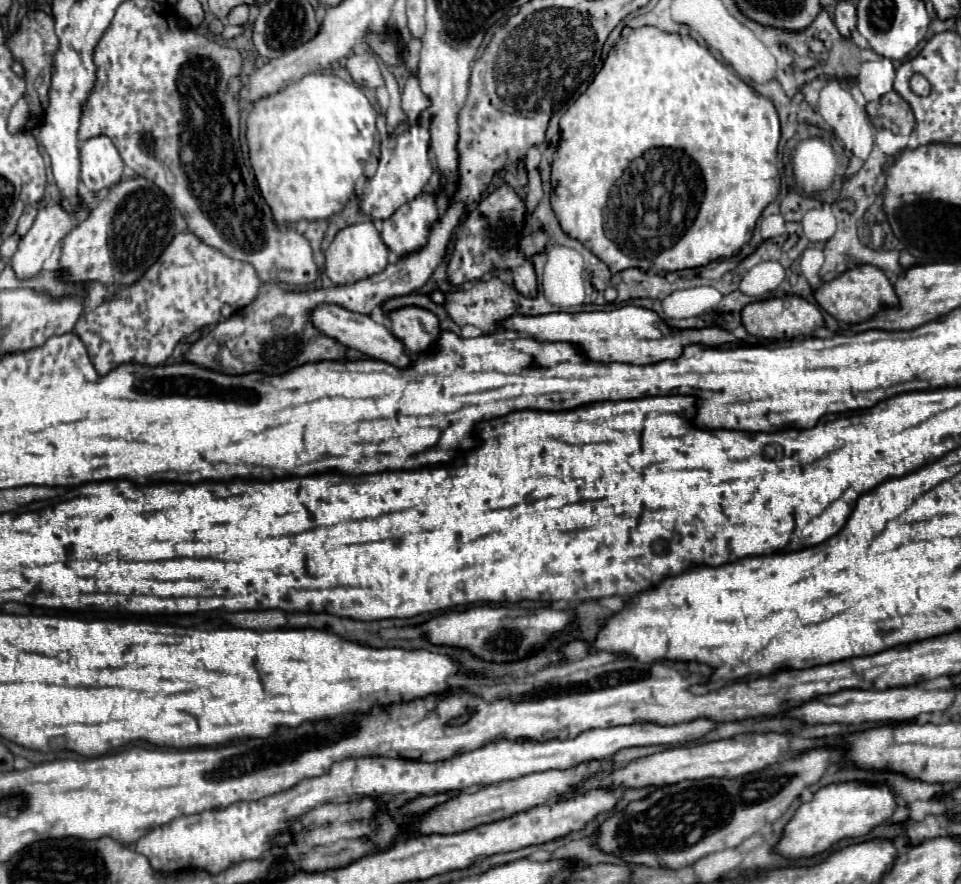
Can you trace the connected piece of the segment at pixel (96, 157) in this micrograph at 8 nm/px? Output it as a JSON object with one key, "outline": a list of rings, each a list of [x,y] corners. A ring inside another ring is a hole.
{"outline":[[[98,135],[80,145],[80,179],[94,191],[102,193],[120,181],[124,161],[108,135]]]}

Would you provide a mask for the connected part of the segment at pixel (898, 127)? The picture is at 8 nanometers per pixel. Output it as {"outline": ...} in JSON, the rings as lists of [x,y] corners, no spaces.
{"outline":[[[890,91],[878,101],[868,103],[866,111],[870,115],[870,121],[876,127],[890,129],[896,135],[910,135],[916,125],[916,119],[908,101],[904,101],[896,91]]]}

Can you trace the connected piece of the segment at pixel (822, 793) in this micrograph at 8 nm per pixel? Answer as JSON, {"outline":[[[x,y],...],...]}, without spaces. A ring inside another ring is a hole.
{"outline":[[[836,783],[822,787],[814,793],[812,801],[802,803],[794,817],[786,823],[782,837],[772,847],[774,853],[786,859],[814,857],[828,851],[834,843],[850,837],[868,835],[874,827],[882,825],[896,809],[894,793],[886,785],[864,785],[864,783]]]}

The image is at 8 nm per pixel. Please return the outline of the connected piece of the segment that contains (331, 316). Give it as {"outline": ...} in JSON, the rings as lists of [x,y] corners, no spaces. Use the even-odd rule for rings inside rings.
{"outline":[[[320,303],[316,305],[312,311],[310,311],[310,321],[312,325],[326,337],[332,337],[336,339],[338,343],[342,343],[344,347],[350,347],[350,349],[356,349],[372,359],[380,359],[380,361],[388,361],[388,363],[394,363],[394,365],[408,365],[410,363],[410,353],[404,351],[404,345],[400,345],[400,341],[396,341],[396,337],[392,337],[392,333],[384,327],[384,325],[378,325],[370,319],[370,315],[362,315],[362,313],[354,313],[354,311],[348,311],[340,305],[332,305],[332,303]]]}

